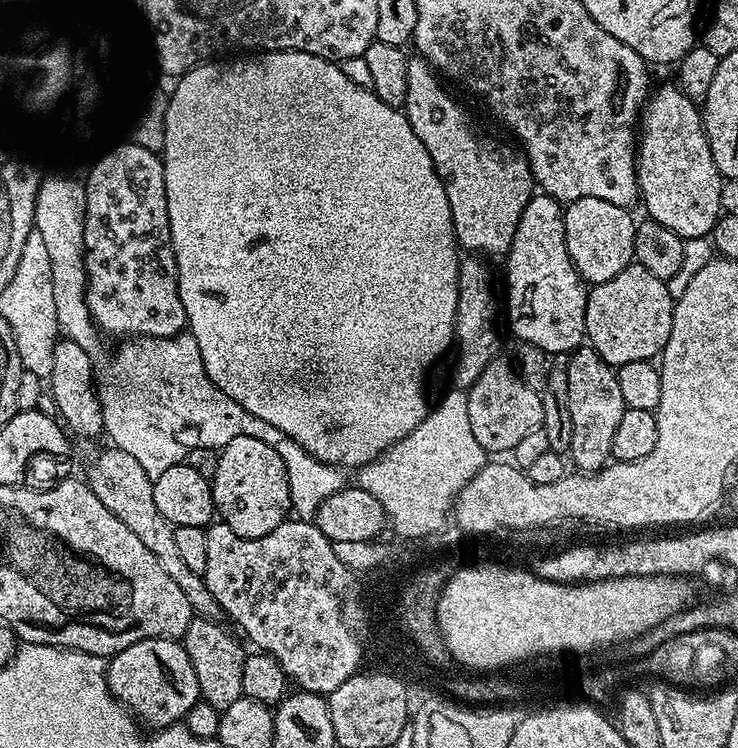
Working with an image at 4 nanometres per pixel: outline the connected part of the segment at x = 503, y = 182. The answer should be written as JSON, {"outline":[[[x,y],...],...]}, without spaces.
{"outline":[[[409,59],[408,89],[402,111],[408,117],[414,134],[418,134],[422,146],[426,146],[426,154],[430,154],[430,162],[434,162],[434,170],[446,190],[446,198],[450,198],[450,214],[454,222],[457,245],[468,254],[479,254],[484,258],[503,257],[514,242],[518,218],[522,218],[526,202],[530,202],[530,198],[534,195],[534,181],[528,159],[524,157],[523,151],[511,152],[506,145],[479,136],[472,129],[467,114],[456,105],[455,98],[443,86],[445,87],[441,77],[427,60]]]}

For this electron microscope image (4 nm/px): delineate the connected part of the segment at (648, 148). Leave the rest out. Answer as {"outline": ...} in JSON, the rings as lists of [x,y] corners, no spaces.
{"outline":[[[675,83],[664,84],[649,95],[642,109],[636,154],[636,187],[651,219],[672,230],[683,241],[708,236],[722,215],[721,177],[710,154],[701,109]]]}

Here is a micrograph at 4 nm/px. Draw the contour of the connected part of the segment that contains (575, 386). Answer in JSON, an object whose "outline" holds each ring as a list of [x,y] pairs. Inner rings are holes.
{"outline":[[[581,346],[567,357],[568,389],[570,390],[570,460],[577,464],[581,473],[599,472],[612,460],[612,443],[618,422],[622,422],[625,406],[622,402],[622,390],[618,387],[616,368],[605,362],[590,346]]]}

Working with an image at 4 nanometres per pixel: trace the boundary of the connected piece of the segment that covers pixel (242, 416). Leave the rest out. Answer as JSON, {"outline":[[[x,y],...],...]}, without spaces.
{"outline":[[[185,330],[174,338],[158,338],[157,336],[137,336],[123,341],[124,344],[112,356],[108,364],[108,373],[104,380],[108,385],[102,388],[102,403],[104,405],[104,432],[109,436],[115,447],[130,454],[138,460],[139,465],[151,478],[161,476],[170,466],[183,464],[184,459],[196,447],[222,449],[230,442],[230,438],[249,436],[258,438],[258,442],[266,442],[266,446],[274,446],[278,450],[278,458],[284,460],[288,479],[294,482],[290,490],[291,511],[299,519],[311,521],[315,517],[318,506],[330,498],[339,488],[345,487],[345,473],[334,464],[327,464],[314,458],[302,446],[298,446],[278,426],[270,426],[270,422],[262,422],[262,418],[254,418],[234,398],[222,394],[210,382],[202,362],[202,350],[198,350],[198,342],[194,342],[191,332]]]}

